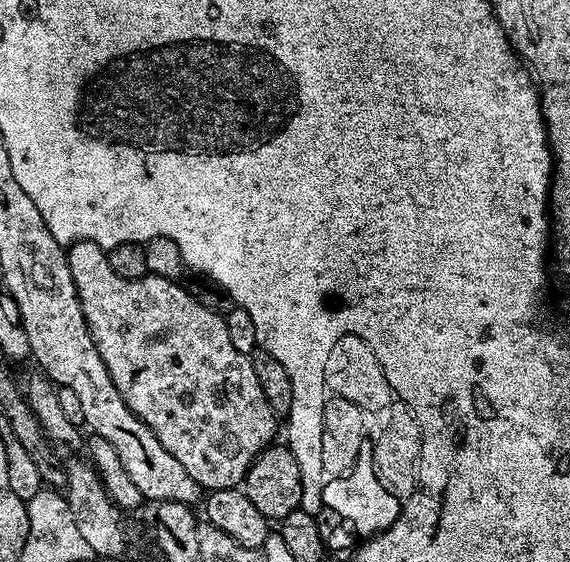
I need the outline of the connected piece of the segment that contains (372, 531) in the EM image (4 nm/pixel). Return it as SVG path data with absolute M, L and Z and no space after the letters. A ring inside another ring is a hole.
M368 439L363 442L362 450L360 450L360 459L357 460L351 471L345 476L329 477L325 481L323 486L323 502L324 507L334 510L345 523L350 522L353 528L362 534L361 536L379 535L384 532L400 516L400 509L402 507L401 499L393 495L380 480L376 467L373 466L373 448Z

